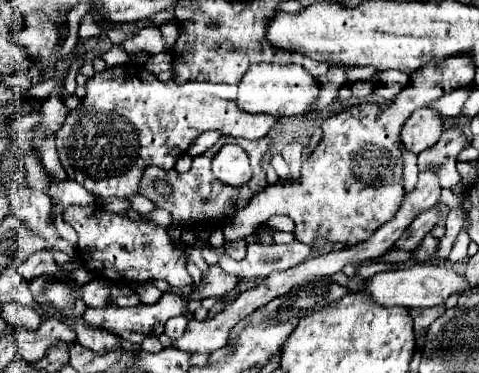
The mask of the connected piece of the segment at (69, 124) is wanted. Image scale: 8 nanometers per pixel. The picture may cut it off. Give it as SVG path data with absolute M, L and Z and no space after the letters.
M120 65L114 69L106 69L102 73L96 73L86 81L86 99L84 103L70 111L64 125L56 133L56 147L60 153L60 161L68 173L70 179L80 183L86 191L92 195L98 195L102 199L106 197L132 197L136 195L138 181L142 177L142 171L148 165L156 165L160 169L172 169L176 159L186 153L190 143L204 131L222 131L224 135L232 137L244 137L244 139L262 139L268 135L268 131L278 123L274 115L268 113L246 113L238 107L238 103L214 97L210 93L204 93L200 85L188 83L188 85L170 85L158 81L150 71L144 67L132 67L132 65Z

